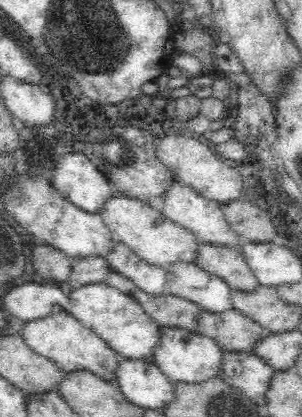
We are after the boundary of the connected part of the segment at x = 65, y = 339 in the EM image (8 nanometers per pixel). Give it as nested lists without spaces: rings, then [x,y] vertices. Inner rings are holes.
[[[57,309],[56,312],[43,318],[25,321],[19,333],[27,346],[30,346],[37,354],[61,364],[64,372],[87,369],[101,378],[114,381],[118,354],[101,337],[97,336],[95,331],[83,326],[81,321],[66,310]]]

